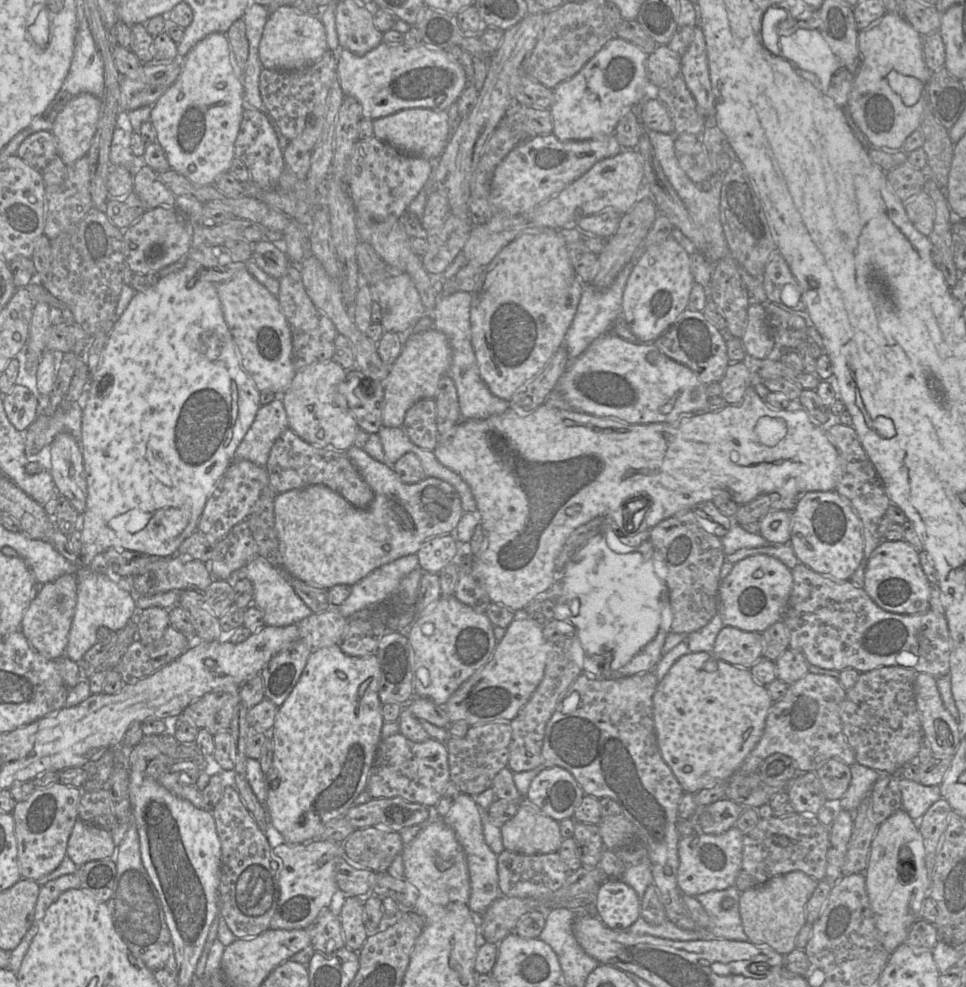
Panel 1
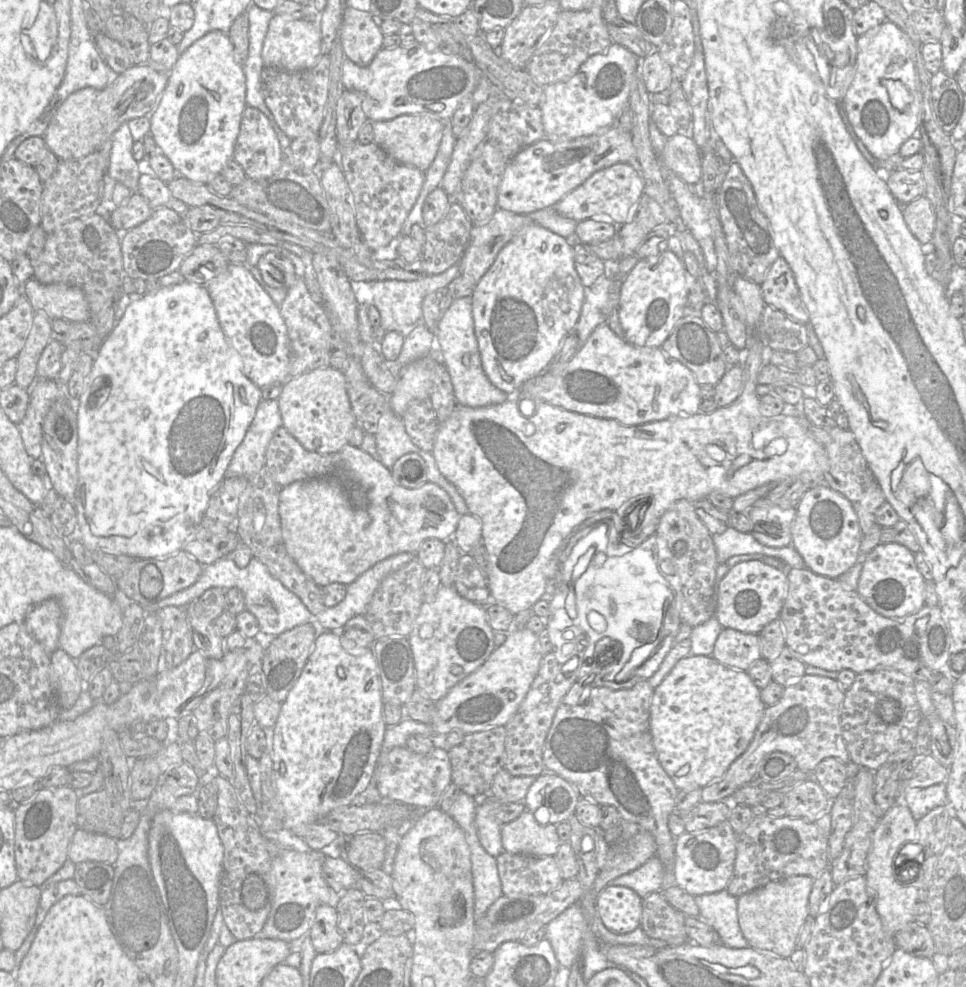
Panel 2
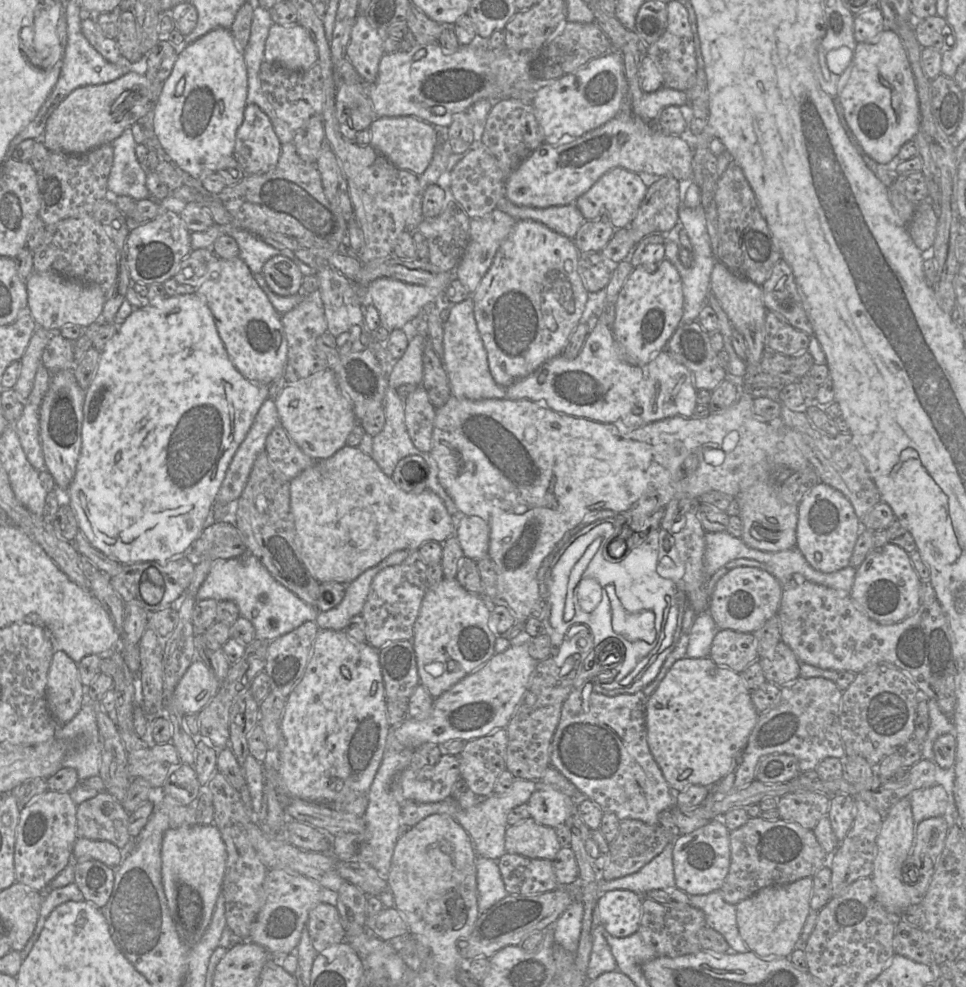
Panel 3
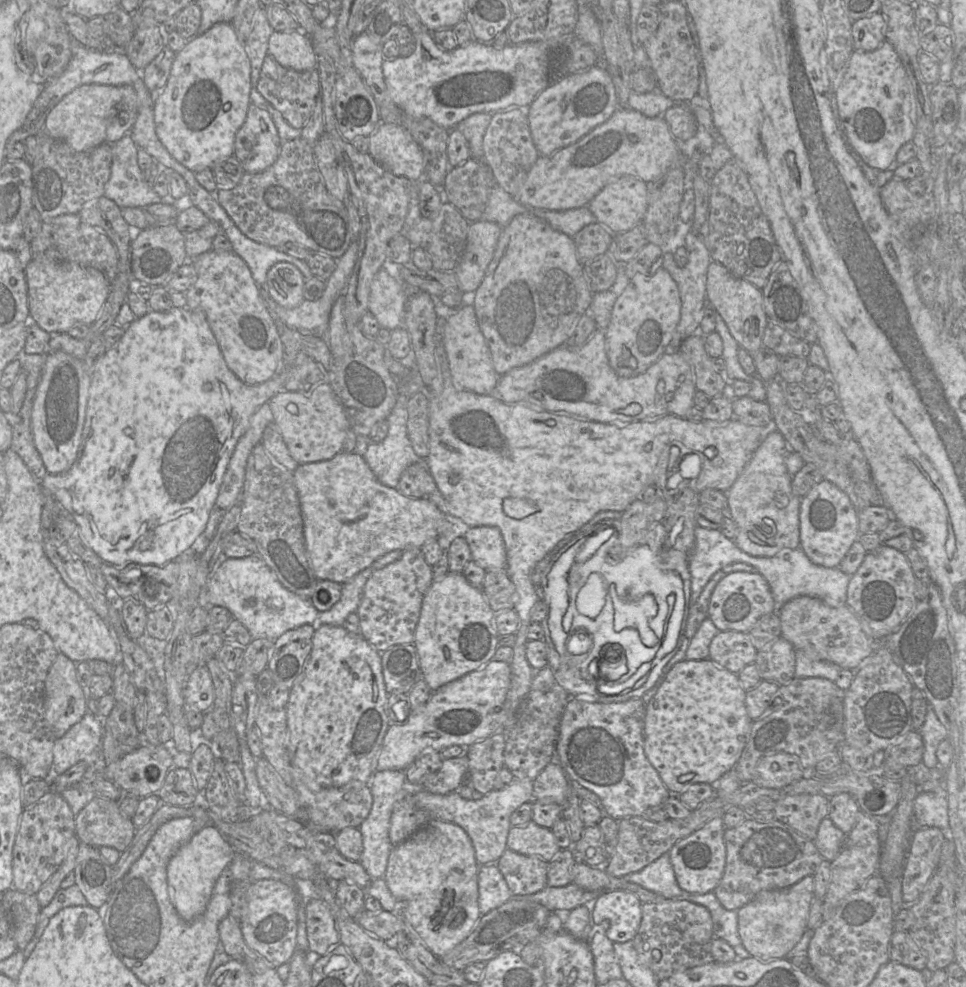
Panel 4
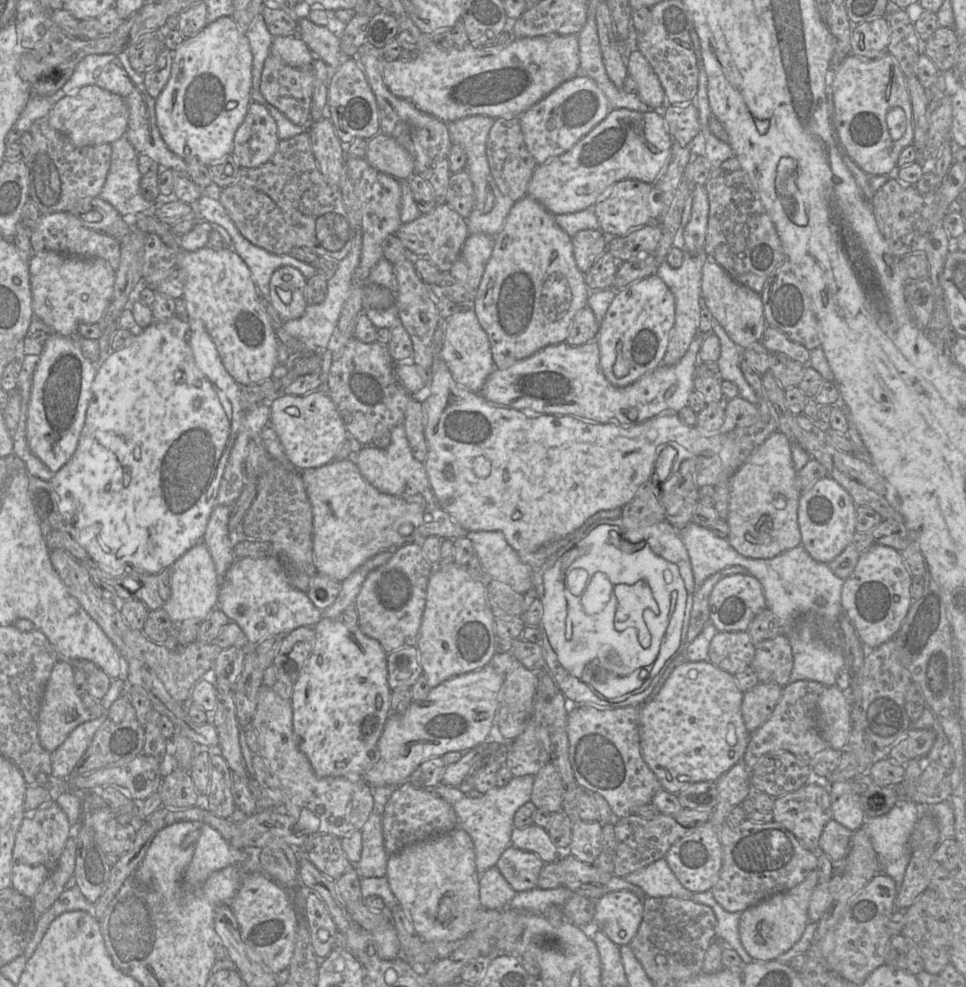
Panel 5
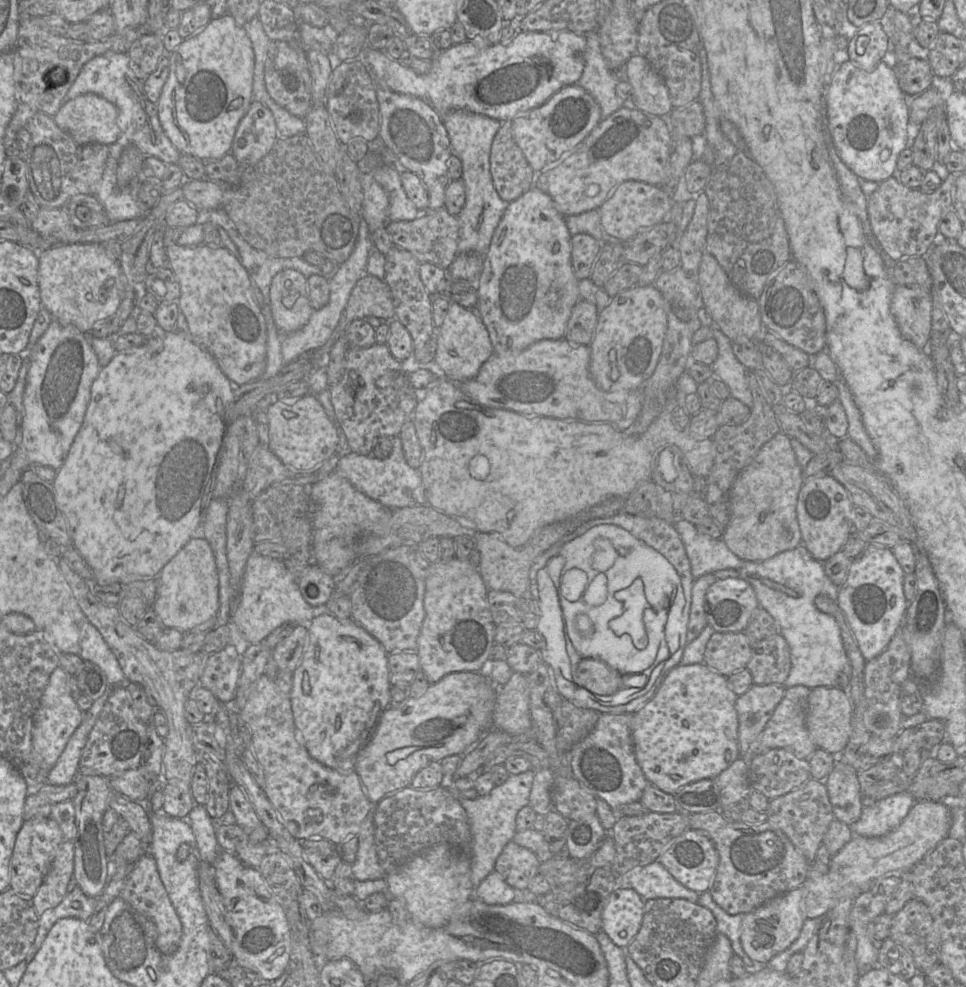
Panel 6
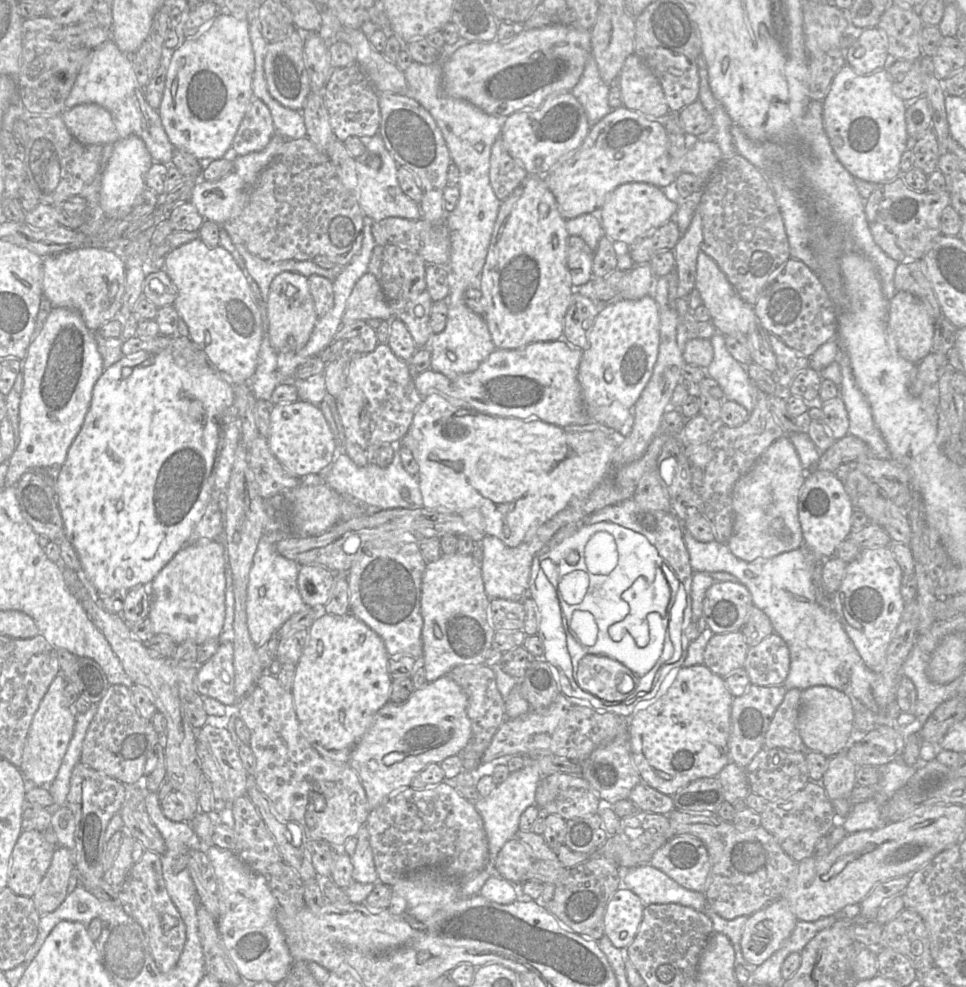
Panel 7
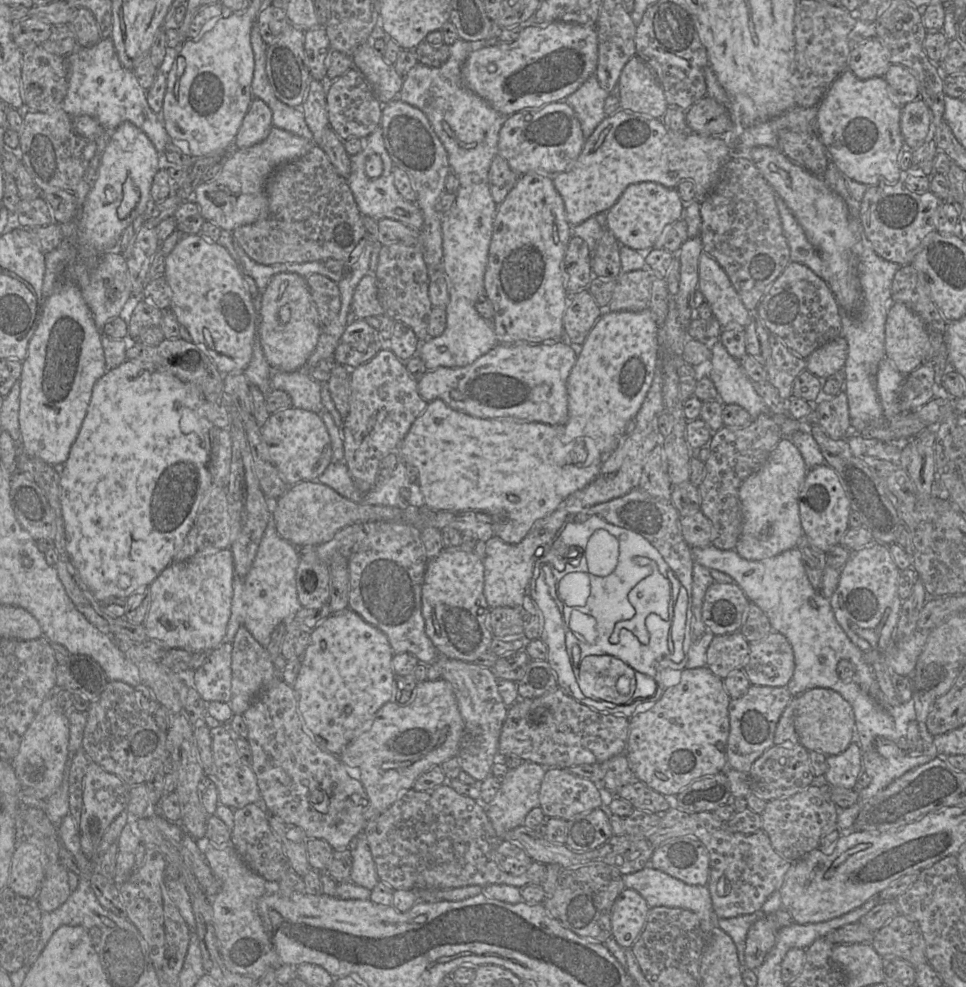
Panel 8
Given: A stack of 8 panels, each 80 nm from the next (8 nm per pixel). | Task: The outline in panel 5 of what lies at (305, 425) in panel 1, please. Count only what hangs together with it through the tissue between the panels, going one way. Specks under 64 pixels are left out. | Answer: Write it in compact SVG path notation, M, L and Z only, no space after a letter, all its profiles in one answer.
M315 390L305 395L282 394L267 405L270 407L270 421L295 468L301 471L318 468L335 460L348 431L328 393Z

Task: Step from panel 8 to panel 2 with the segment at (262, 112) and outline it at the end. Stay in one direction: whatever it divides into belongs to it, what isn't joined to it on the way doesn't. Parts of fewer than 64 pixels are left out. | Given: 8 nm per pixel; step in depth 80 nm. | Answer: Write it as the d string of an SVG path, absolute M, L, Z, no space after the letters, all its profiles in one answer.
M246 106L233 151L233 159L243 168L247 178L264 179L276 173L284 159L284 150L268 118L257 108Z

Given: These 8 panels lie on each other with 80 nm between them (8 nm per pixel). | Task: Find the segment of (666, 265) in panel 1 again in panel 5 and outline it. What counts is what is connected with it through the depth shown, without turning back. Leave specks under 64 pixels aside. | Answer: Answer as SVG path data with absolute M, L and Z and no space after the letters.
M657 274L616 291L604 319L599 323L596 341L604 376L612 385L626 387L662 363L675 321L675 299Z

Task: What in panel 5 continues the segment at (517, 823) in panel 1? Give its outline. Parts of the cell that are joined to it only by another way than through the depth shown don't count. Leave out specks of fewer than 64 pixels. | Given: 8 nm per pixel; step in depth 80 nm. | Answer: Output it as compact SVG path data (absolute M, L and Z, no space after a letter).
M535 824L514 828L511 845L536 854L545 864L556 861L561 855L561 850L552 843L546 829Z

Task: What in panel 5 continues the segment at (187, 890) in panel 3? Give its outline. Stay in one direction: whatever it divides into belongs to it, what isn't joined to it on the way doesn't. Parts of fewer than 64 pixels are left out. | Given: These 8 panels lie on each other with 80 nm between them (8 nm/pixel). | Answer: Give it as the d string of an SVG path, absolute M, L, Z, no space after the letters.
M208 824L200 825L200 836L187 866L183 881L186 886L200 886L208 877L229 865L244 864L249 855L242 849L231 846L222 835Z

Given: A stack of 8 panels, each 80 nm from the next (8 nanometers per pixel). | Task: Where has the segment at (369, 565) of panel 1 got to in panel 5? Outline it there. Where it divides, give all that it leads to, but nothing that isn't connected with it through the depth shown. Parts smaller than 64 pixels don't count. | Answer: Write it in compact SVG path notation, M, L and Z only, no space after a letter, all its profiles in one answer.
M350 459L334 460L318 468L310 468L301 471L301 478L306 488L313 511L313 556L314 565L317 572L329 576L330 578L342 582L348 578L356 569L364 564L368 559L386 550L395 550L406 543L406 537L399 534L398 529L404 523L411 523L414 527L419 527L423 521L423 511L426 503L408 502L403 496L393 496L380 492L372 486L360 473L357 465Z

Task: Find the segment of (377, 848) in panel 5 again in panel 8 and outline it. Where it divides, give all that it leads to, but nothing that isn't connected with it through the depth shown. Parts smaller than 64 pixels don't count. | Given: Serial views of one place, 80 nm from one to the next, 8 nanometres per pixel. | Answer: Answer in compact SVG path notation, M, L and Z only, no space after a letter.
M365 832L360 833L357 838L357 846L351 850L352 868L349 880L371 891L378 883L379 876Z

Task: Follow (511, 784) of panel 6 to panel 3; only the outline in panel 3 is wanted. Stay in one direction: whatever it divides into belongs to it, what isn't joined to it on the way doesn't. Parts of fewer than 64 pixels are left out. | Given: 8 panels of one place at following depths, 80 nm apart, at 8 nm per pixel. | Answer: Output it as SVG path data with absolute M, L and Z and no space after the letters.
M515 778L511 787L504 794L492 793L489 796L483 795L478 803L468 809L463 809L458 802L447 798L436 803L420 803L411 800L402 800L402 831L412 828L426 817L433 814L448 815L455 819L470 835L477 855L498 861L505 850L505 833L508 827L508 813L516 806L528 803L532 793L538 788L538 781Z

